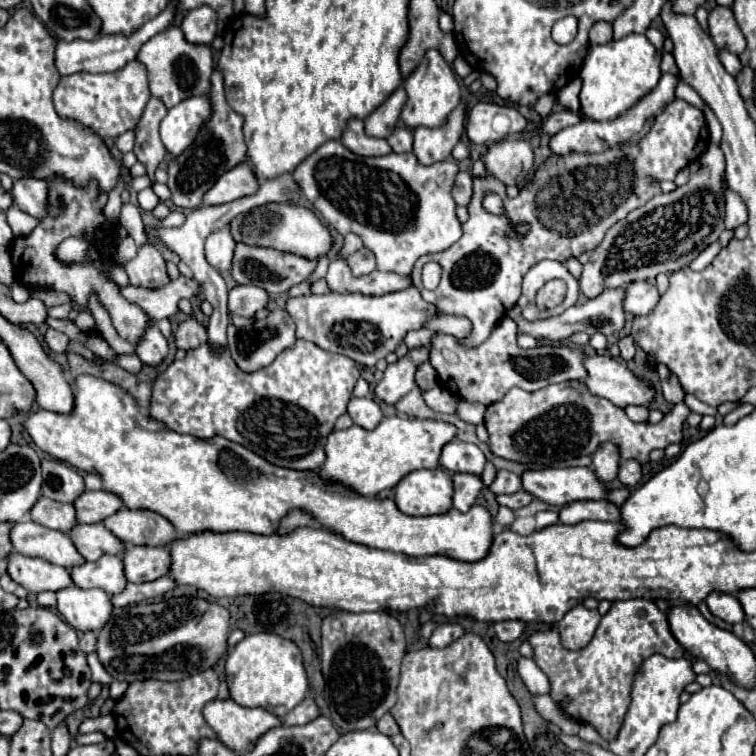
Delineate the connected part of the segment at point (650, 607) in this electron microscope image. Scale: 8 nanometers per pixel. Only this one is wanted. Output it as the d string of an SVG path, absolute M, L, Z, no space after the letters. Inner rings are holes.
M648 599L614 601L602 617L592 641L578 651L564 649L556 627L536 631L528 637L534 649L534 661L548 675L550 697L564 715L578 723L592 725L602 739L612 741L618 735L624 713L630 705L630 687L640 663L660 653L670 659L684 657L682 645L672 637L666 613Z

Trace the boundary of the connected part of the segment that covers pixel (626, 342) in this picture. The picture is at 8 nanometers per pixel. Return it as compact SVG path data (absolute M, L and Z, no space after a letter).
M628 335L628 337L622 337L620 341L618 341L618 347L620 347L620 357L624 359L624 361L630 361L632 357L634 357L634 351L636 351L636 347L634 347L634 339Z

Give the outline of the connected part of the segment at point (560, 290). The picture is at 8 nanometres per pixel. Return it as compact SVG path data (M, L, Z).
M554 279L554 281L548 281L536 295L536 305L540 309L548 309L548 307L556 307L564 301L564 295L566 295L566 287L564 287L564 281L560 279Z

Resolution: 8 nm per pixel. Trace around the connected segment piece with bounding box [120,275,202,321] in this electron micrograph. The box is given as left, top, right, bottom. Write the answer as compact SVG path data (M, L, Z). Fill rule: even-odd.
M178 277L176 281L170 281L166 287L160 289L142 289L142 287L120 287L120 293L130 301L138 303L152 321L160 321L164 317L172 317L178 311L180 299L190 299L202 291L200 281Z

